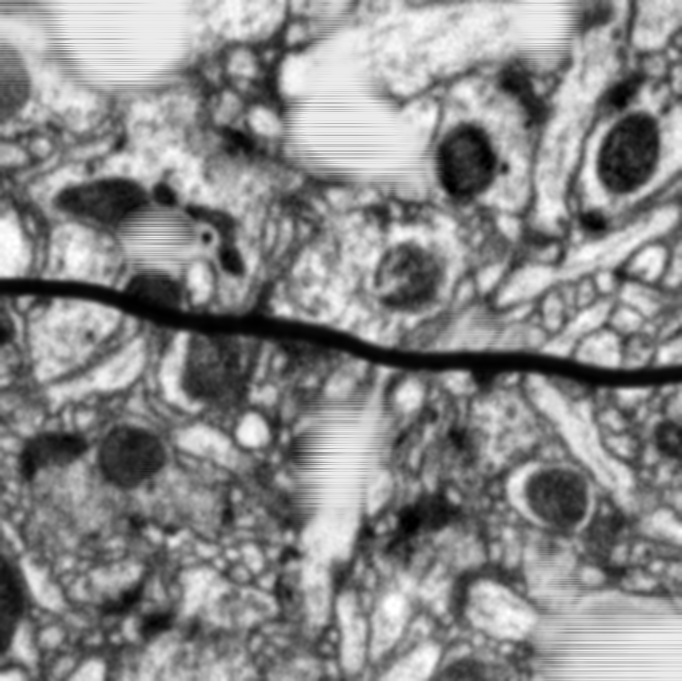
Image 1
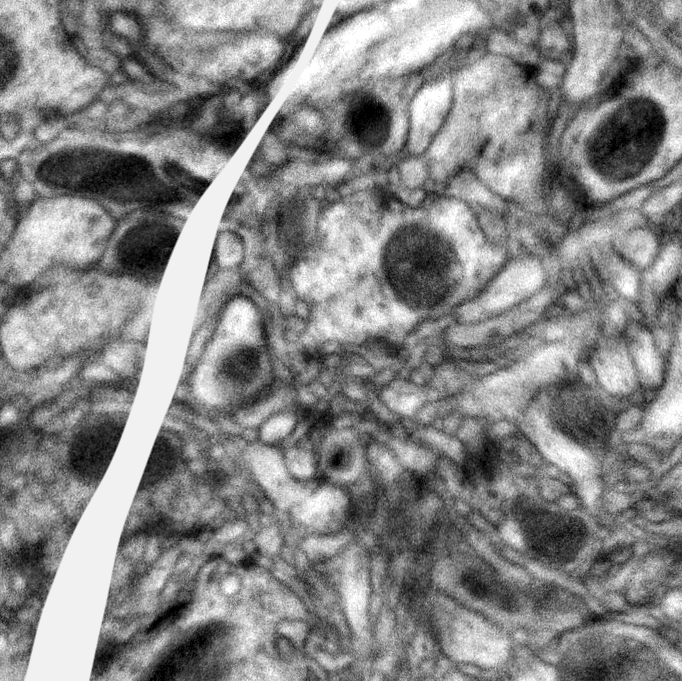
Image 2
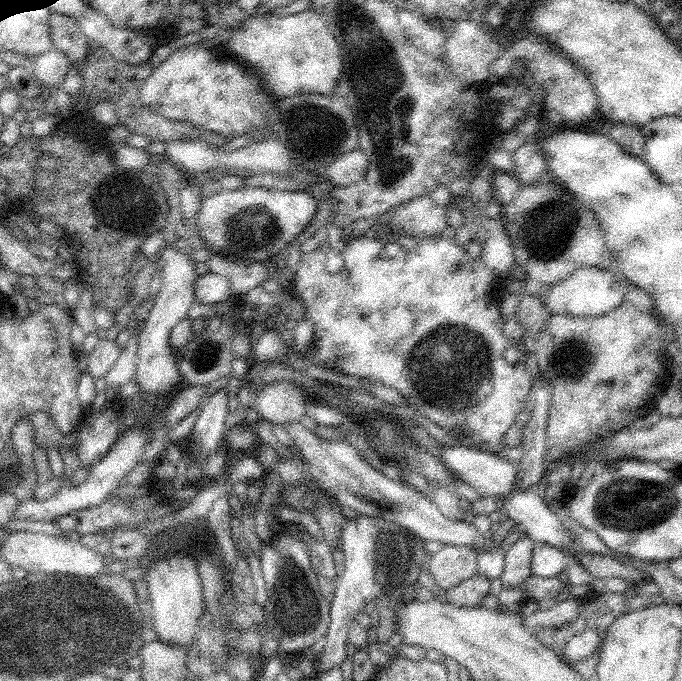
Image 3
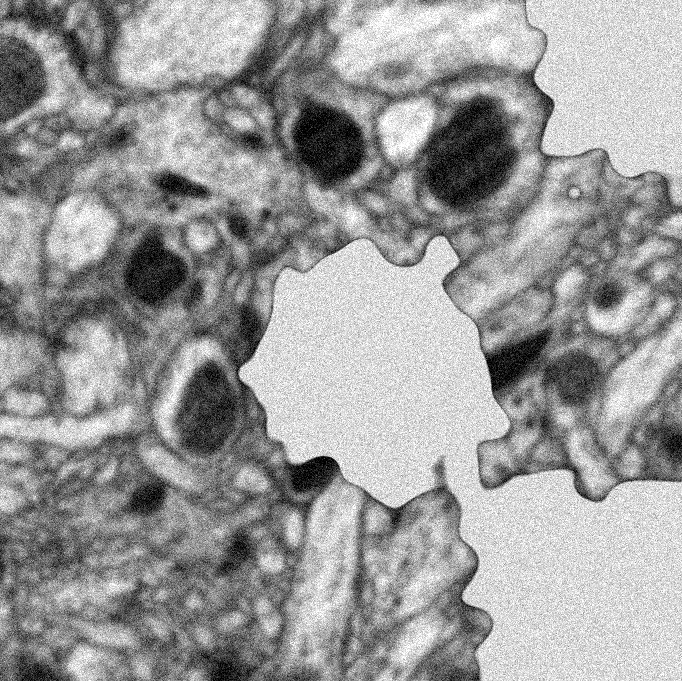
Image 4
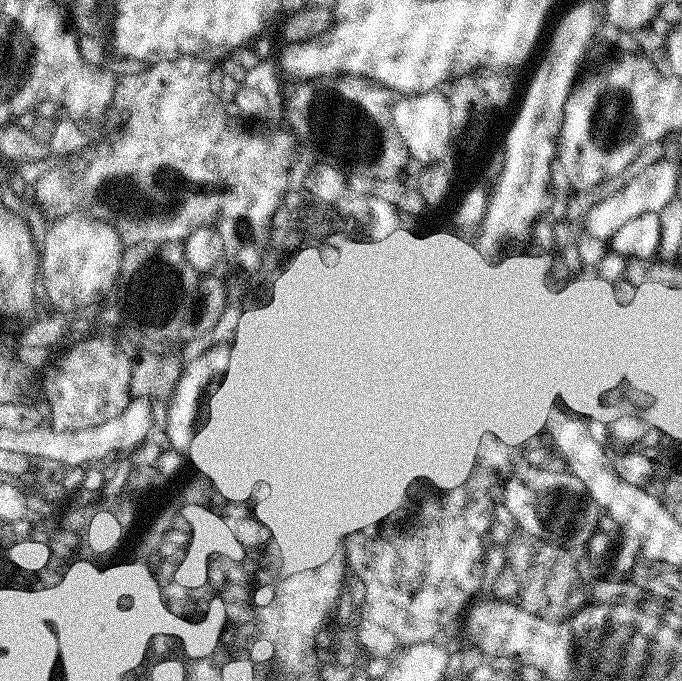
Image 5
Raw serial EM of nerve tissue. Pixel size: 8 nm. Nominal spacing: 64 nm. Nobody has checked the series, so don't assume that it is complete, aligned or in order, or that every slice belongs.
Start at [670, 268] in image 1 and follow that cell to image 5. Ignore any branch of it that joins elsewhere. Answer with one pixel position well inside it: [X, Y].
[672, 220]

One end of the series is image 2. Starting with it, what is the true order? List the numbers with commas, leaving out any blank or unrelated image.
2, 3, 1, 5, 4

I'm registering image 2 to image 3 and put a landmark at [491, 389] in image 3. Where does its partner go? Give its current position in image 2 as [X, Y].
[448, 243]

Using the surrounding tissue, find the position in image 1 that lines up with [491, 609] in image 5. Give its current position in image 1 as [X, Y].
[496, 594]

